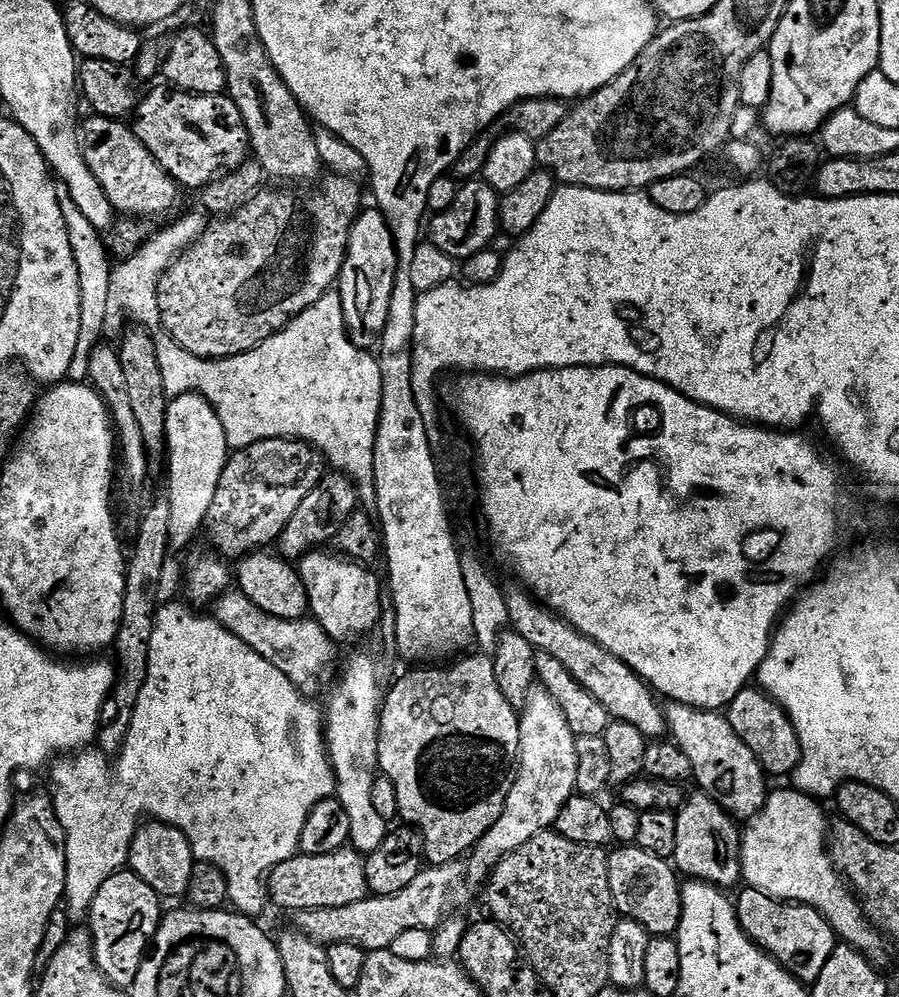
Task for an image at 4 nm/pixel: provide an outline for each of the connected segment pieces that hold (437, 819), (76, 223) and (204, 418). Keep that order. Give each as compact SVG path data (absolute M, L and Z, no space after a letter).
M465 655L447 666L420 666L416 672L408 672L392 689L387 689L380 709L380 733L378 734L378 768L383 779L392 783L398 796L398 816L402 821L413 824L422 841L422 856L429 865L439 866L459 861L463 852L471 853L477 842L498 822L506 806L512 784L516 780L516 766L520 762L520 716L512 704L506 702L502 690L498 690L495 663L487 655Z
M65 190L60 192L60 205L63 217L66 218L67 233L70 235L70 248L74 253L75 265L78 266L79 294L81 295L81 329L78 332L78 347L74 352L74 360L68 371L68 380L73 384L81 384L89 379L89 360L105 335L112 266L111 263L108 264L108 252L101 233L82 215Z
M195 393L169 399L164 443L168 468L166 499L170 506L168 542L173 549L184 548L199 532L201 535L205 527L210 502L214 502L214 490L218 490L220 475L228 464L230 449L215 410L203 396Z

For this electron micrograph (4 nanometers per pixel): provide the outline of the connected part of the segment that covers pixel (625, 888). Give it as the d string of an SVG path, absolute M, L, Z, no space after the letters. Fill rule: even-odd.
M620 846L615 850L617 852L608 852L608 881L613 909L623 919L633 920L635 924L644 928L649 937L675 937L682 914L682 884L675 867L669 861L662 860L639 846Z

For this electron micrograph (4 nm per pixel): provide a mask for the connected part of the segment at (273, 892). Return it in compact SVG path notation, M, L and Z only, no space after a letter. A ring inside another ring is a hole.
M351 846L340 848L337 852L322 856L291 856L272 869L266 877L266 896L280 908L288 912L303 914L322 910L350 906L356 900L363 900L369 895L364 869L365 857Z

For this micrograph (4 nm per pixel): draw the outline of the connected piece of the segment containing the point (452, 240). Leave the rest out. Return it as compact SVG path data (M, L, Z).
M473 178L457 191L445 212L435 213L426 224L427 243L433 244L451 260L463 262L480 251L493 247L492 239L500 232L500 196L483 179Z

